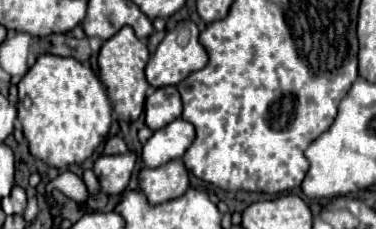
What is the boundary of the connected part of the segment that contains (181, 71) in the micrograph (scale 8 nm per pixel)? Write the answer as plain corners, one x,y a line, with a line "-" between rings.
185,20
185,22
179,22
171,32
167,32
167,36
163,38
163,42
157,46
155,54
149,58
149,62
145,66
145,76
147,76
147,82
153,88
177,86
191,72
197,72
197,70
205,68
207,60
209,60
207,50
199,42
199,28
195,26
195,22

